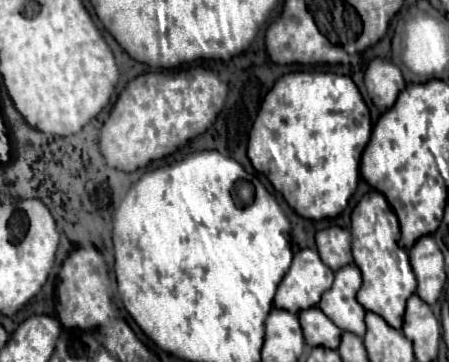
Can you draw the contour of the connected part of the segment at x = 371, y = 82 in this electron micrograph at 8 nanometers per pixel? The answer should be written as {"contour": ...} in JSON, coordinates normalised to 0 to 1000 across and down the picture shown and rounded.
{"contour":[[[835,160],[817,182],[813,238],[817,238],[817,260],[831,276],[831,287],[849,309],[857,309],[880,287],[889,254],[902,243],[902,221],[893,210],[893,193],[880,177]]]}

